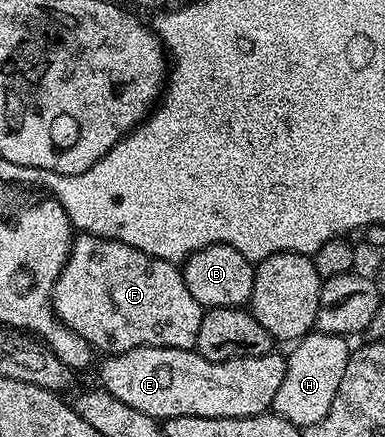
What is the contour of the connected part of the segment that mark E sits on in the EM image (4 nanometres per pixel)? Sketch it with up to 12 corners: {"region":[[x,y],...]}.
{"region":[[136,347],[101,388],[165,419],[267,412],[286,357]]}

